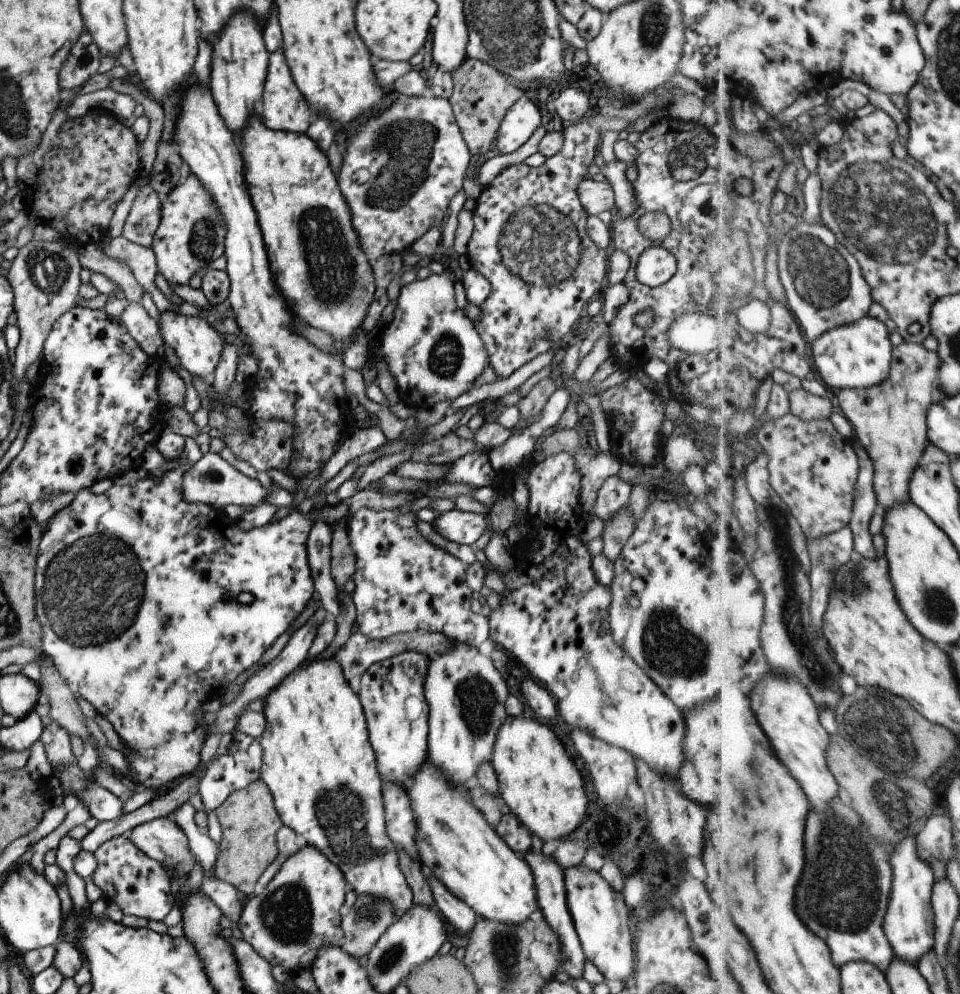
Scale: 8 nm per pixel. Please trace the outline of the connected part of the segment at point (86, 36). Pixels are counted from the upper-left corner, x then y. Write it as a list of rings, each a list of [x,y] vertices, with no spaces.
[[[84,30],[70,48],[62,68],[60,68],[60,88],[74,90],[82,84],[86,84],[100,66],[101,54],[98,46],[94,44],[88,30]]]

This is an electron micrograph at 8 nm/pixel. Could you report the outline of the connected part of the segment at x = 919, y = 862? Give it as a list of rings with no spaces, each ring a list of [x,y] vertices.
[[[912,836],[902,840],[893,851],[891,858],[895,872],[890,908],[886,917],[886,932],[896,950],[896,955],[904,962],[919,966],[922,958],[935,950],[937,943],[935,910],[932,894],[936,884],[936,874],[932,864],[928,864],[918,850],[918,838]]]

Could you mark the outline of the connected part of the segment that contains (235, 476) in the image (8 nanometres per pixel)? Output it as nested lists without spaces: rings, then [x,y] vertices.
[[[207,452],[197,462],[187,465],[182,475],[182,498],[186,502],[202,502],[214,509],[224,509],[228,504],[257,507],[266,504],[267,491],[258,479],[246,477],[217,453]]]

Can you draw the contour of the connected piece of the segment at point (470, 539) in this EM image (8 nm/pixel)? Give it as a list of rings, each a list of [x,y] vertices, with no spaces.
[[[458,509],[436,514],[433,529],[450,542],[474,546],[488,528],[488,515],[464,512]]]

